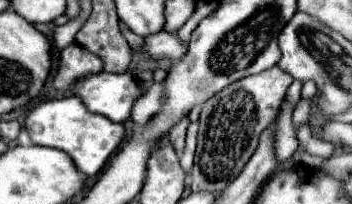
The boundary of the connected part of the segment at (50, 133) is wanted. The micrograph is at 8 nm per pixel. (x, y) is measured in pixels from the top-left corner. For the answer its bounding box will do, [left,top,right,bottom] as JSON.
[24,96,124,176]

